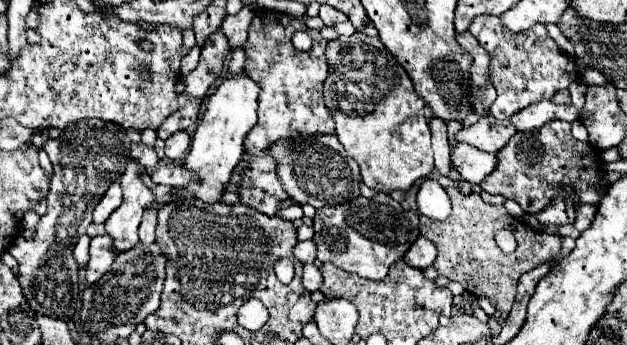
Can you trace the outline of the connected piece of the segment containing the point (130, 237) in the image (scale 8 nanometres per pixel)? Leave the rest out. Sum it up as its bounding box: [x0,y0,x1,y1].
[105,161,155,253]

